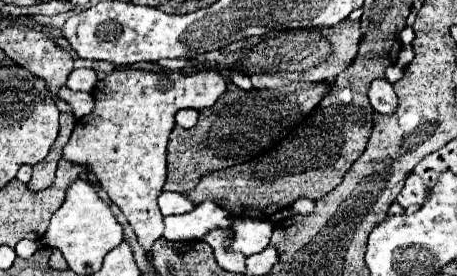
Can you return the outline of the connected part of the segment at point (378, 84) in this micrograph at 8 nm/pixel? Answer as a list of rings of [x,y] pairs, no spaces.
[[[375,79],[375,83],[369,89],[369,101],[375,113],[391,115],[397,109],[397,95],[393,91],[393,85],[385,79]]]

